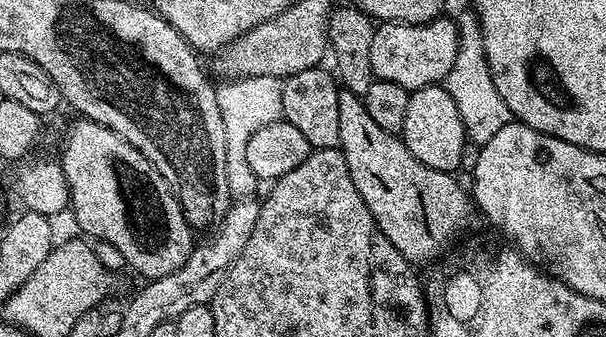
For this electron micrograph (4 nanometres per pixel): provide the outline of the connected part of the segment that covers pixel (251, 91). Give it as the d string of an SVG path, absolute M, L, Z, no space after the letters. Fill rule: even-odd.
M273 77L228 79L215 87L217 105L221 109L221 121L225 125L225 177L229 177L229 193L232 200L249 199L256 194L257 180L247 156L249 137L253 137L257 129L275 123L281 118L283 114L282 92L282 82Z

